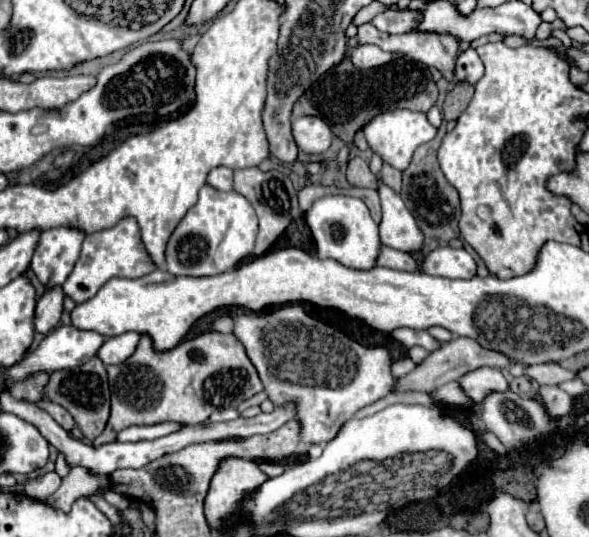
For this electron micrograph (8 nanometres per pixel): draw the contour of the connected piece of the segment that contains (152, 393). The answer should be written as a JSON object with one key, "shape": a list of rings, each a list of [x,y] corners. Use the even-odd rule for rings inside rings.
{"shape":[[[202,333],[194,339],[186,339],[178,343],[170,351],[156,351],[152,347],[152,339],[148,335],[142,335],[136,351],[132,357],[128,357],[120,365],[108,367],[108,379],[110,389],[116,399],[112,399],[110,419],[104,429],[104,433],[94,439],[94,445],[112,443],[116,439],[116,433],[126,429],[128,425],[156,425],[164,421],[176,421],[182,425],[198,425],[204,423],[212,411],[216,409],[230,409],[238,407],[240,401],[250,399],[252,395],[262,391],[262,381],[250,363],[242,343],[234,335],[222,335],[222,333]]]}

